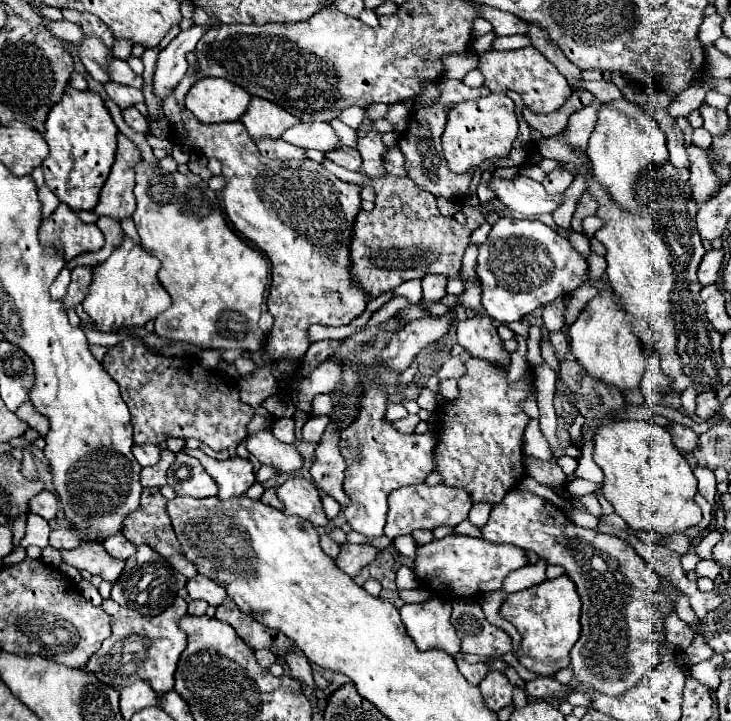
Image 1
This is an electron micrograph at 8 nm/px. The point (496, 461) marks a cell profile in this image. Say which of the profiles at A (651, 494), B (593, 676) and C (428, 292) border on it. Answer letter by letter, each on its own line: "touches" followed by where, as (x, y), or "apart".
A: apart
B: touches (505, 495)
C: apart

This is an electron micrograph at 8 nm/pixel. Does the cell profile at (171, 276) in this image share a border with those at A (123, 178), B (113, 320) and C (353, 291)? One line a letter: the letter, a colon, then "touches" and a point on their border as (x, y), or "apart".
A: touches (134, 186)
B: touches (157, 279)
C: touches (251, 244)

